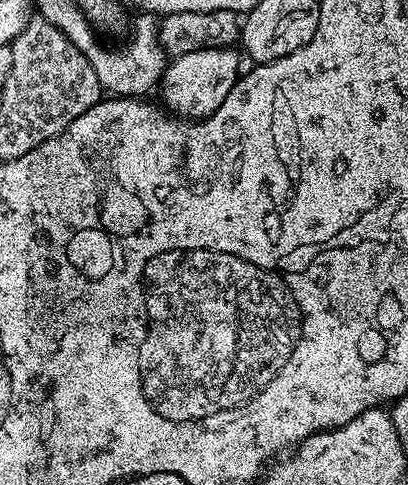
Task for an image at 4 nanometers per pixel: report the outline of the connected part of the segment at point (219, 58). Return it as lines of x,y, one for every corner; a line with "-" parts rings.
234,48
202,49
193,51
189,55
174,58
166,66
161,82
163,89
162,104
172,114
183,119
202,119
213,115
221,103
225,103
225,95
233,91
235,82
241,76
239,69
240,54

